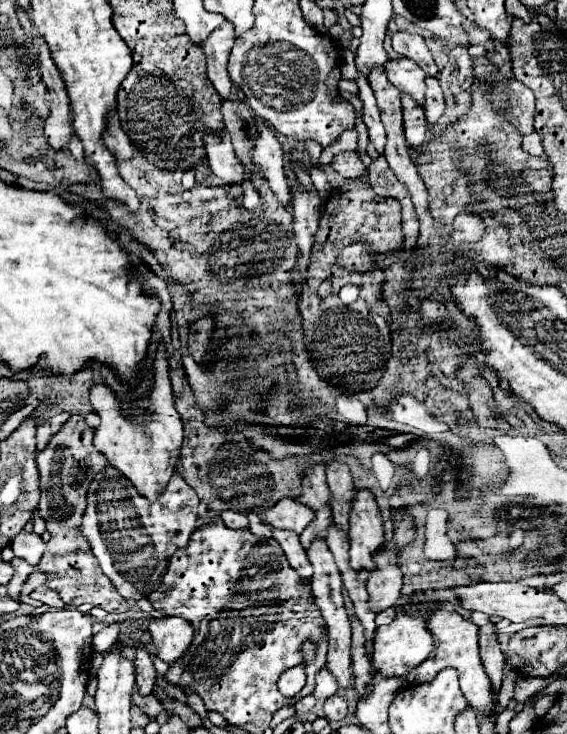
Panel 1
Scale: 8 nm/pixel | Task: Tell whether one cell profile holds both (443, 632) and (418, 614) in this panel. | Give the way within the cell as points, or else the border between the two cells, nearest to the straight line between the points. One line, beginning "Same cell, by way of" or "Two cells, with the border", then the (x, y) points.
Two cells, with the border (408, 674), (412, 669), (418, 667), (422, 661), (425, 661), (434, 650), (434, 636), (432, 631), (428, 629), (427, 624), (432, 613), (440, 610)

